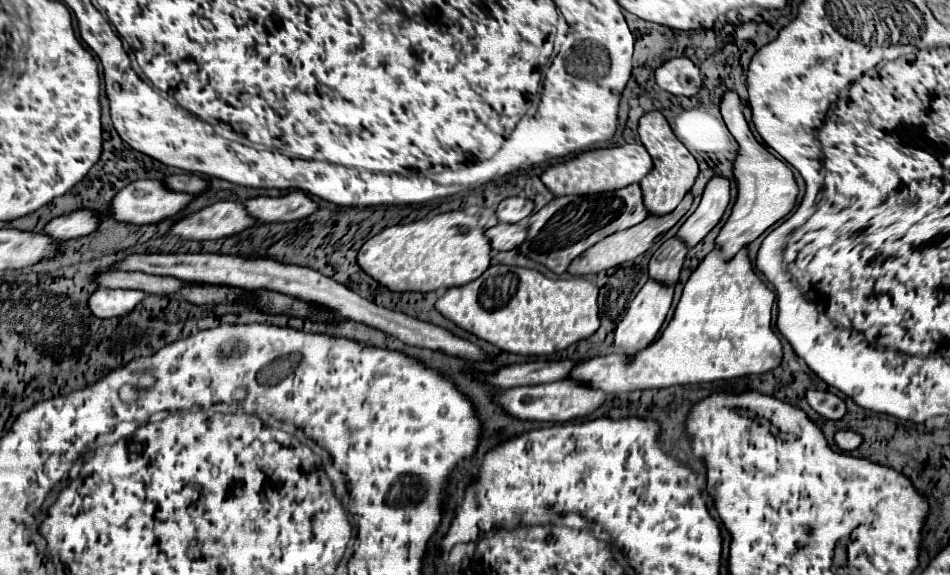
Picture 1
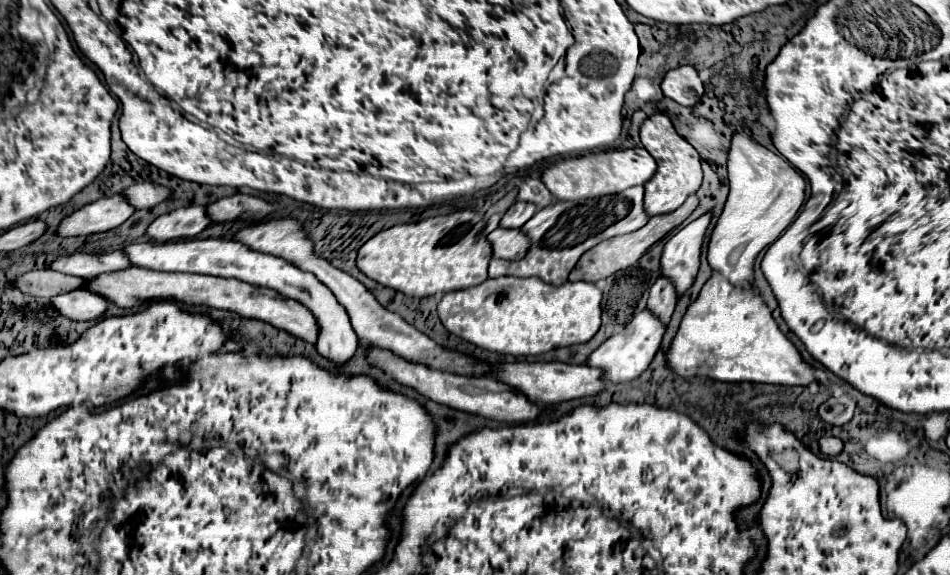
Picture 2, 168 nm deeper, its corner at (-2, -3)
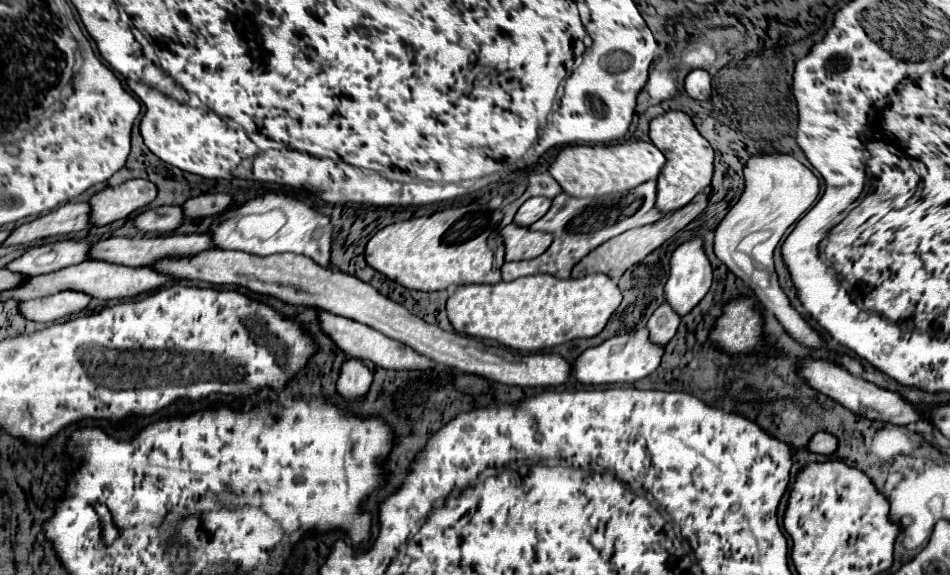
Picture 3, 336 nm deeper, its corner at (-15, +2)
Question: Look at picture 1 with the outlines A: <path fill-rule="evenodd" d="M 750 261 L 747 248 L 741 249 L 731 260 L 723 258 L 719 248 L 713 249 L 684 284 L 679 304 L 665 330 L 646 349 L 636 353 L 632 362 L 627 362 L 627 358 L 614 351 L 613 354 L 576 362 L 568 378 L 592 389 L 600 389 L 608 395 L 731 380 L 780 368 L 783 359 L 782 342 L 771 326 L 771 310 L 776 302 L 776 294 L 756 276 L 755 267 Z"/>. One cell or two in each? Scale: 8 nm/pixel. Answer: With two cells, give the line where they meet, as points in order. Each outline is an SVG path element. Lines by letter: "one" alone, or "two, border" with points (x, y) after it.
A: one

